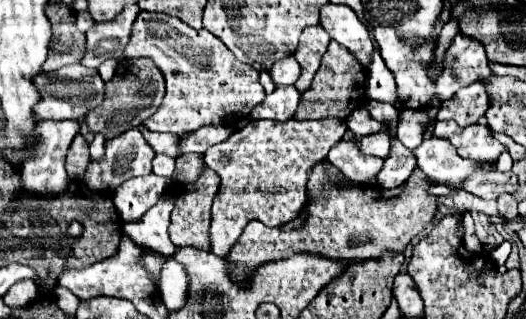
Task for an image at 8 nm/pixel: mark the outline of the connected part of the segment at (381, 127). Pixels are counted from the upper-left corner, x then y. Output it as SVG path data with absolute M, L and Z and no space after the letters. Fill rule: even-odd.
M358 107L350 113L350 117L346 119L348 129L356 135L356 137L364 137L370 133L378 133L378 131L386 131L384 123L378 123L370 117L370 113L366 111L366 107Z

